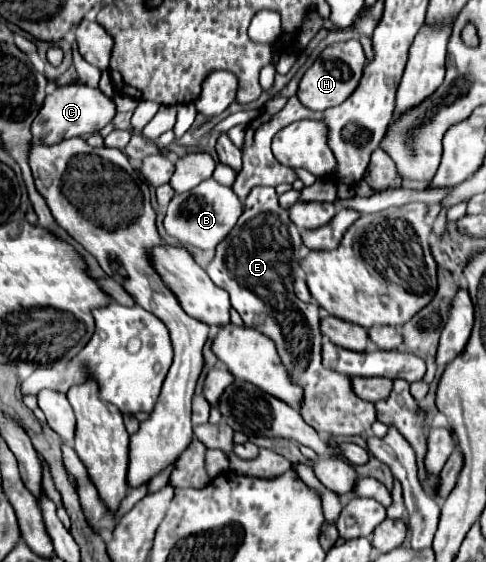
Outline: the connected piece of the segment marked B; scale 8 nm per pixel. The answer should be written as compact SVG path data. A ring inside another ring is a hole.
M207 179L189 193L179 193L171 199L167 215L163 219L163 227L167 235L177 239L179 243L213 251L219 245L219 241L227 237L227 233L233 229L241 213L243 213L243 203L235 195L235 191L231 187L219 185L215 179Z

